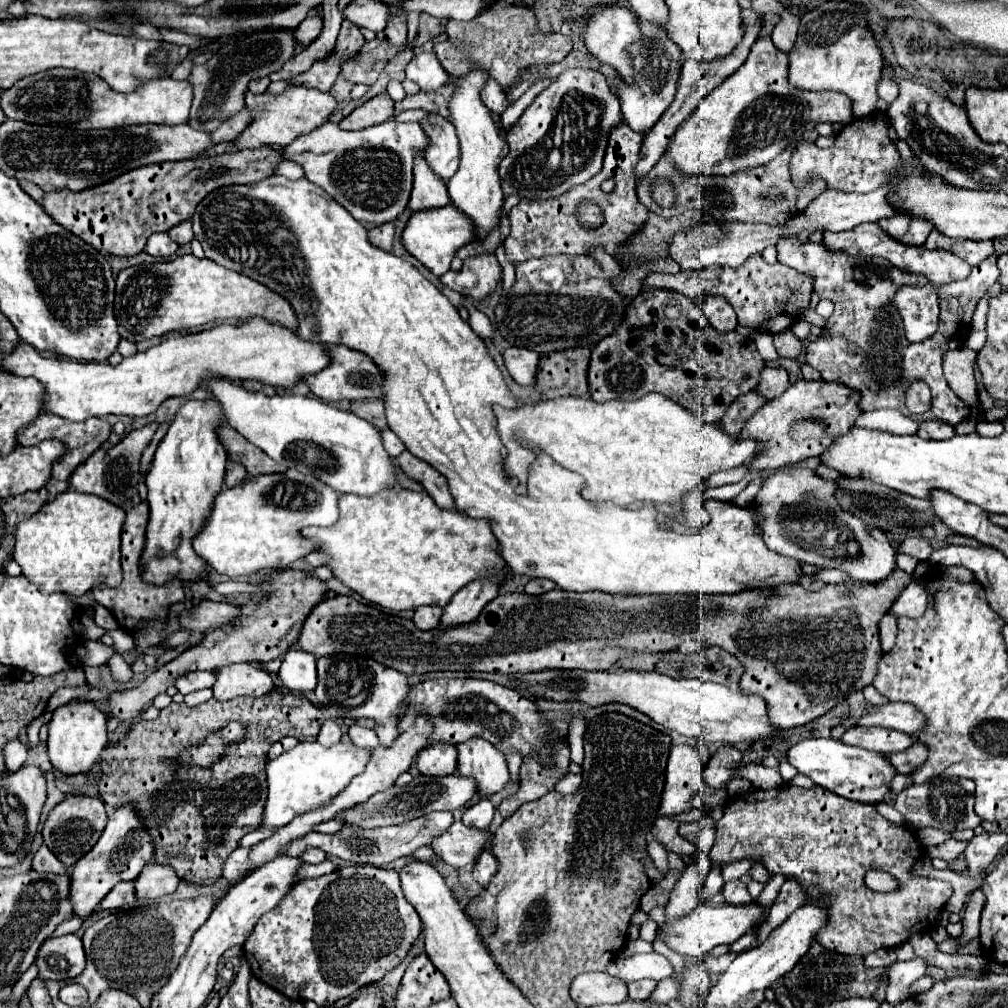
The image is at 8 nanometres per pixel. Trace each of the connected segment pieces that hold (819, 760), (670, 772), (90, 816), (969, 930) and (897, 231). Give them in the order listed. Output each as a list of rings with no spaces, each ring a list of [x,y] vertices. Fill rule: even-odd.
[[[811,738],[811,740],[797,742],[787,752],[787,760],[801,774],[807,774],[817,786],[837,796],[843,796],[855,802],[869,802],[869,804],[879,804],[883,800],[889,800],[891,780],[897,774],[897,770],[889,766],[887,756],[875,754],[871,750],[863,750],[857,746],[849,746],[833,738]]]
[[[677,744],[671,748],[671,756],[667,762],[667,776],[665,776],[665,790],[661,796],[661,814],[663,816],[675,816],[681,812],[689,812],[691,808],[705,808],[711,806],[709,816],[715,818],[715,807],[724,803],[727,797],[727,790],[713,790],[709,786],[705,786],[701,772],[705,762],[709,760],[709,752],[701,752],[697,746],[691,744]],[[722,799],[722,800],[721,800]]]
[[[67,796],[65,800],[61,800],[47,816],[47,820],[43,822],[43,842],[49,846],[49,850],[65,864],[65,866],[73,866],[79,858],[83,858],[99,840],[103,828],[107,824],[107,814],[103,808],[103,800],[101,798],[93,798],[93,796]]]
[[[977,888],[971,894],[971,900],[969,900],[969,904],[965,908],[965,914],[961,918],[961,924],[963,924],[963,936],[961,936],[961,940],[973,940],[973,938],[979,936],[979,914],[981,914],[983,902],[985,902],[985,896]]]
[[[899,214],[899,216],[893,216],[893,218],[881,218],[877,224],[889,236],[893,236],[897,242],[909,244],[909,246],[923,246],[929,232],[933,230],[933,226],[929,222],[907,216],[907,214]]]

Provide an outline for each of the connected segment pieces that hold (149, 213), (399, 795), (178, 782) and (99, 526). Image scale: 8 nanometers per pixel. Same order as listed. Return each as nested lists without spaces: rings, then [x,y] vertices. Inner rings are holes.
[[[261,146],[255,150],[237,150],[225,152],[217,156],[203,156],[197,160],[181,160],[181,162],[163,162],[163,164],[149,164],[135,170],[129,170],[105,184],[85,188],[81,192],[73,190],[53,190],[43,194],[41,206],[43,210],[69,232],[77,234],[81,240],[89,242],[89,246],[111,254],[111,256],[135,256],[143,250],[147,238],[155,232],[167,232],[175,224],[189,220],[195,212],[195,206],[215,188],[229,186],[229,184],[253,184],[257,180],[265,180],[275,174],[275,168],[283,162],[281,150],[271,146]]]
[[[417,774],[407,786],[391,786],[385,792],[375,794],[363,804],[353,806],[351,810],[339,814],[345,822],[351,822],[355,826],[375,828],[375,826],[389,826],[389,824],[403,824],[413,818],[425,816],[435,810],[457,810],[471,802],[471,798],[477,794],[477,782],[473,778],[465,778],[461,774],[449,774],[449,776],[425,776]]]
[[[285,694],[285,698],[293,698],[293,702],[277,702],[277,698],[273,698],[273,702],[261,702],[261,726],[247,726],[245,746],[231,746],[229,762],[219,762],[219,770],[186,766],[175,772],[175,770],[171,770],[171,766],[165,766],[165,764],[167,764],[167,758],[169,760],[175,758],[177,754],[181,754],[183,748],[201,742],[211,730],[221,730],[225,724],[229,724],[229,718],[233,718],[233,720],[241,718],[241,722],[245,722],[245,696],[237,698],[237,702],[233,702],[233,700],[219,702],[219,700],[211,698],[193,708],[187,706],[185,702],[181,702],[181,704],[171,702],[167,708],[161,710],[157,720],[151,720],[151,722],[143,720],[143,722],[133,724],[129,728],[125,740],[103,750],[101,760],[99,760],[101,770],[103,770],[103,776],[99,782],[101,798],[107,804],[111,804],[113,808],[117,808],[129,800],[137,802],[137,810],[141,812],[143,820],[145,820],[145,828],[149,828],[149,832],[153,834],[155,862],[167,864],[169,856],[191,856],[191,862],[169,862],[169,866],[173,866],[177,870],[181,880],[195,882],[195,884],[211,884],[215,878],[221,876],[223,862],[225,862],[227,854],[231,854],[233,848],[237,848],[237,842],[241,840],[241,836],[251,832],[253,830],[251,826],[257,826],[261,822],[261,812],[263,812],[265,798],[267,798],[265,752],[275,742],[279,742],[283,736],[287,736],[285,724],[299,724],[297,734],[293,734],[295,726],[289,728],[289,736],[297,736],[299,740],[317,738],[319,726],[323,722],[321,710],[315,708],[307,698],[301,698],[295,694]],[[215,844],[221,844],[221,850],[211,850],[211,846],[215,846]]]
[[[75,490],[59,492],[51,502],[45,502],[37,514],[17,526],[13,560],[43,594],[63,592],[83,596],[97,584],[119,586],[121,574],[121,528],[125,510]]]

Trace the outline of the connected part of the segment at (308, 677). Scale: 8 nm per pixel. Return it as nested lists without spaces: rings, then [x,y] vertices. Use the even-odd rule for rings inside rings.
[[[297,648],[289,650],[281,662],[277,676],[289,692],[315,690],[315,684],[317,684],[315,656]]]

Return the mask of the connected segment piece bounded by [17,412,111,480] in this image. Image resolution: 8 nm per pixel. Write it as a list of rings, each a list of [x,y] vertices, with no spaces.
[[[39,414],[27,428],[19,430],[17,434],[17,440],[21,446],[34,446],[43,440],[61,440],[63,444],[67,444],[67,452],[63,458],[59,458],[59,462],[55,462],[53,466],[53,478],[55,480],[69,480],[71,474],[75,472],[75,468],[79,464],[83,464],[95,450],[99,450],[99,446],[109,438],[111,434],[111,426],[107,420],[103,418],[89,418],[89,420],[83,420],[83,422],[71,422],[67,418],[61,418],[61,416],[55,416],[55,414]]]

